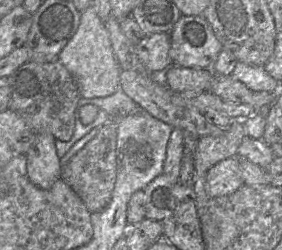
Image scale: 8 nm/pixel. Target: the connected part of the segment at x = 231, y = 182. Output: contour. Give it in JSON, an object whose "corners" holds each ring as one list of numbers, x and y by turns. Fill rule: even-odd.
{"corners":[[239,157,222,160,207,171,206,191,211,198,230,195,243,185]]}

